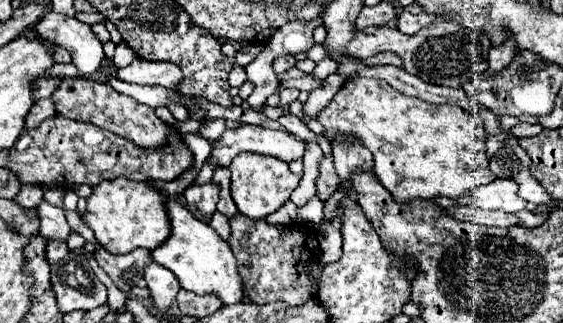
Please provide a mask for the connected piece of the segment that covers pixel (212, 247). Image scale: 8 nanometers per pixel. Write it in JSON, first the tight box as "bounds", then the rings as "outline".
{"bounds":[151,164,249,306],"outline":[[[193,164],[193,170],[189,170],[189,174],[181,174],[173,182],[155,182],[155,186],[167,196],[167,210],[169,210],[169,218],[171,218],[171,236],[167,238],[165,244],[155,248],[151,256],[157,264],[169,268],[177,276],[183,290],[195,292],[199,296],[213,294],[213,296],[221,298],[221,302],[225,306],[237,304],[237,302],[249,302],[249,298],[245,298],[243,282],[237,272],[237,260],[235,260],[229,244],[223,242],[221,236],[209,224],[203,224],[197,218],[193,218],[193,214],[187,208],[183,208],[177,200],[177,194],[181,194],[189,184],[193,184],[197,180],[199,170],[201,170],[201,166]]]}

